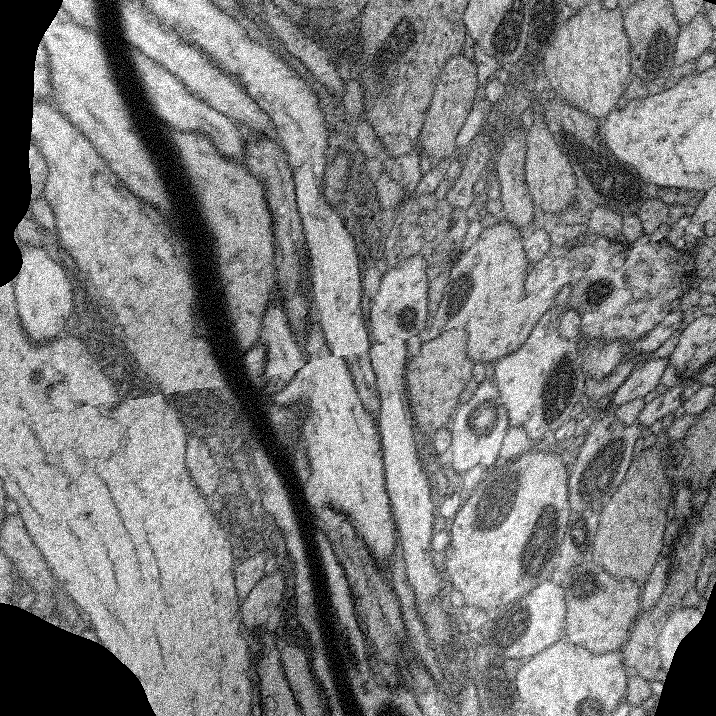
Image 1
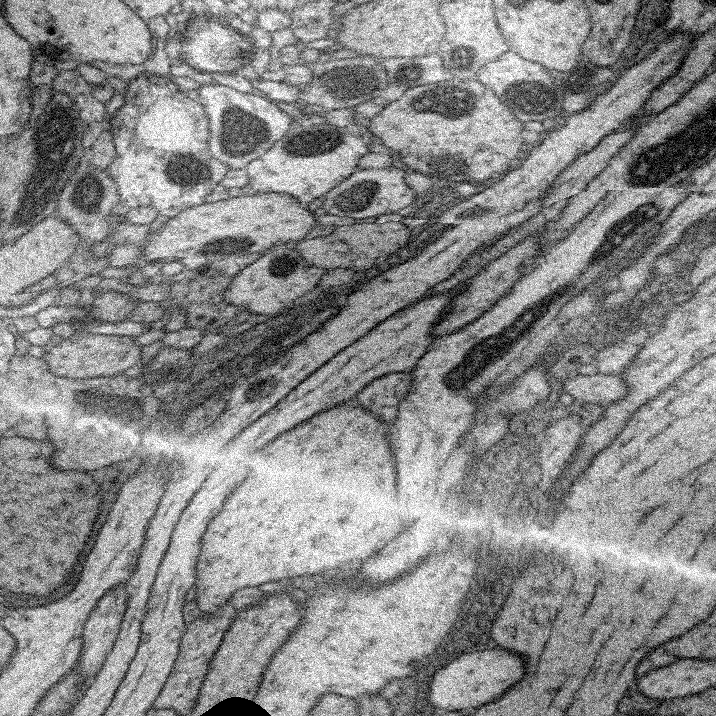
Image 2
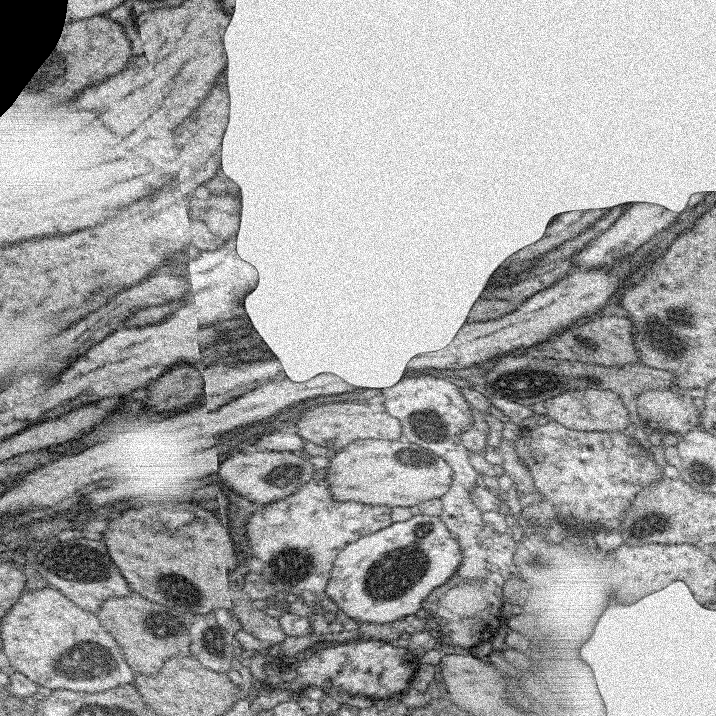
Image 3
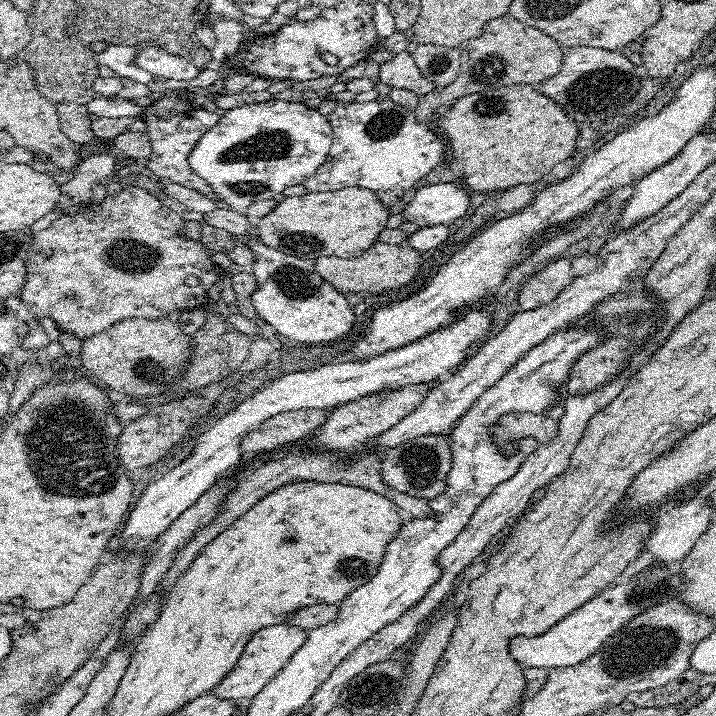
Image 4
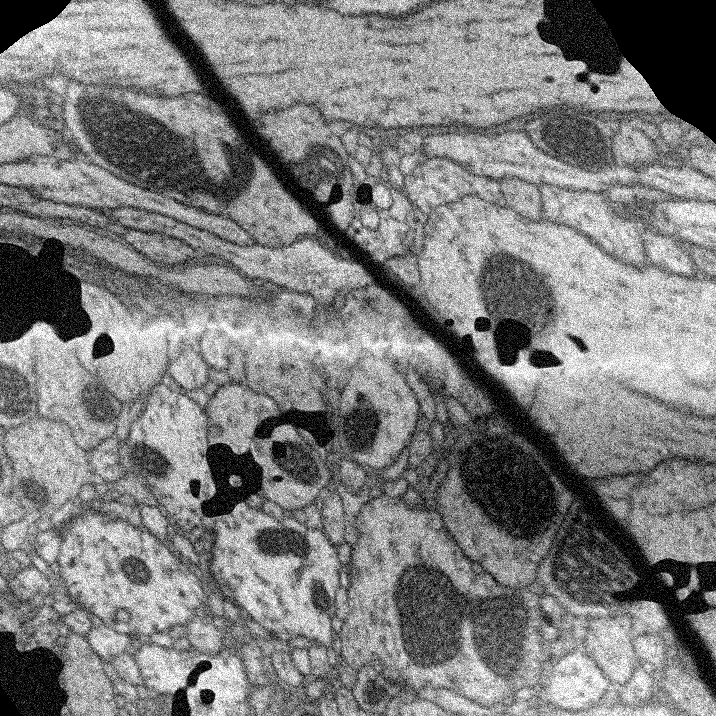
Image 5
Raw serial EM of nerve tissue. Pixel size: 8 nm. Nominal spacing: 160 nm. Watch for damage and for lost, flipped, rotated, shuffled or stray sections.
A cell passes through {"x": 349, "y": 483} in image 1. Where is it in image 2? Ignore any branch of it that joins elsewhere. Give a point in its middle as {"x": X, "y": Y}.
{"x": 395, "y": 345}

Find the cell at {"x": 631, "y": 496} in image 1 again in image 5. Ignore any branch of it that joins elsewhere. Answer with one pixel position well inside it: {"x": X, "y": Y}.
{"x": 50, "y": 468}

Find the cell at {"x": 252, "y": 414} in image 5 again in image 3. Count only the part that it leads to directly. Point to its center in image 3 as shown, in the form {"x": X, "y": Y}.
{"x": 380, "y": 470}

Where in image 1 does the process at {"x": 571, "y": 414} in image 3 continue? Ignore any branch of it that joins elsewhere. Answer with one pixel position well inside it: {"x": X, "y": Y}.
{"x": 457, "y": 91}

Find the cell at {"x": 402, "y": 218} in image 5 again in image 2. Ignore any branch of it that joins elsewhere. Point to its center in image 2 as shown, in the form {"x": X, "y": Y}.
{"x": 383, "y": 396}

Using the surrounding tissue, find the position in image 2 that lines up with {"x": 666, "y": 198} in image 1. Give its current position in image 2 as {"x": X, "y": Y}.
{"x": 59, "y": 99}

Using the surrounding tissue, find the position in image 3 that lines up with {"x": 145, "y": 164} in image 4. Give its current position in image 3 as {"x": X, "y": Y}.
{"x": 512, "y": 572}

